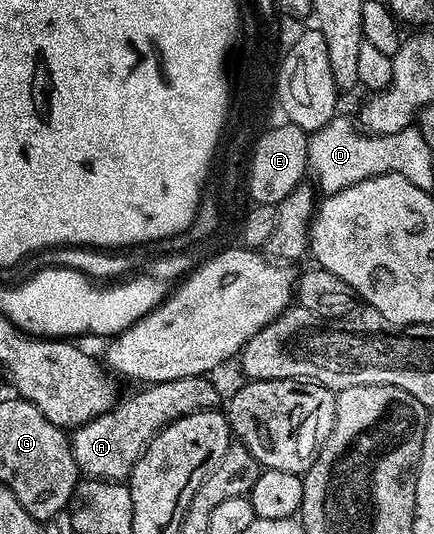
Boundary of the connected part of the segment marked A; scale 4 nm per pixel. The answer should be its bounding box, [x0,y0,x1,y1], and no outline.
[70,376,221,482]

